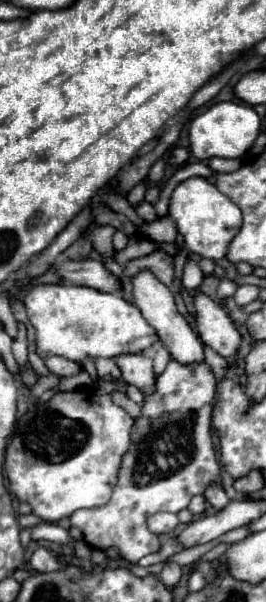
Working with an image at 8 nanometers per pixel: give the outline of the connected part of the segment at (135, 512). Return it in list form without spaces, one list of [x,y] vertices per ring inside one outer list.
[[[174,359],[168,363],[156,381],[156,389],[144,395],[142,415],[134,419],[130,431],[132,445],[122,457],[112,499],[104,507],[72,513],[72,527],[82,531],[88,545],[96,549],[118,545],[122,557],[136,563],[144,555],[160,549],[158,535],[146,527],[148,513],[178,513],[188,507],[194,495],[202,495],[214,483],[222,485],[210,435],[214,387],[216,377],[208,363],[182,365]]]

